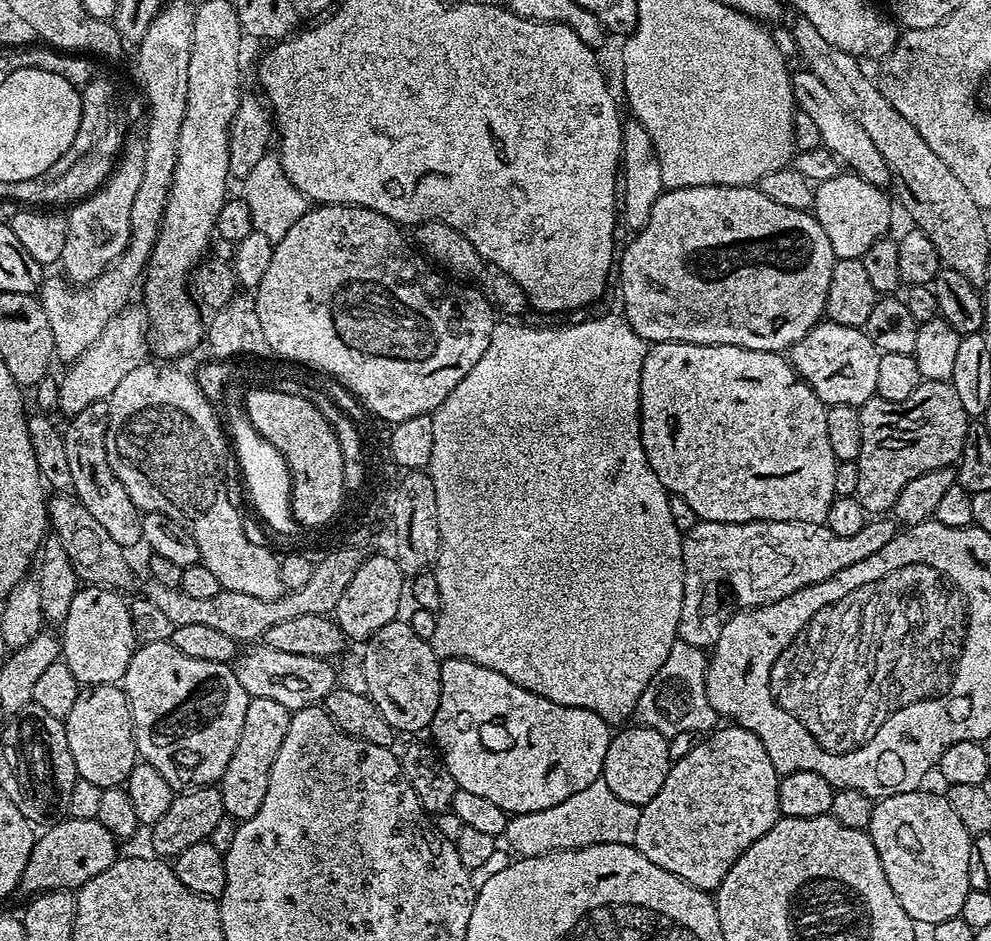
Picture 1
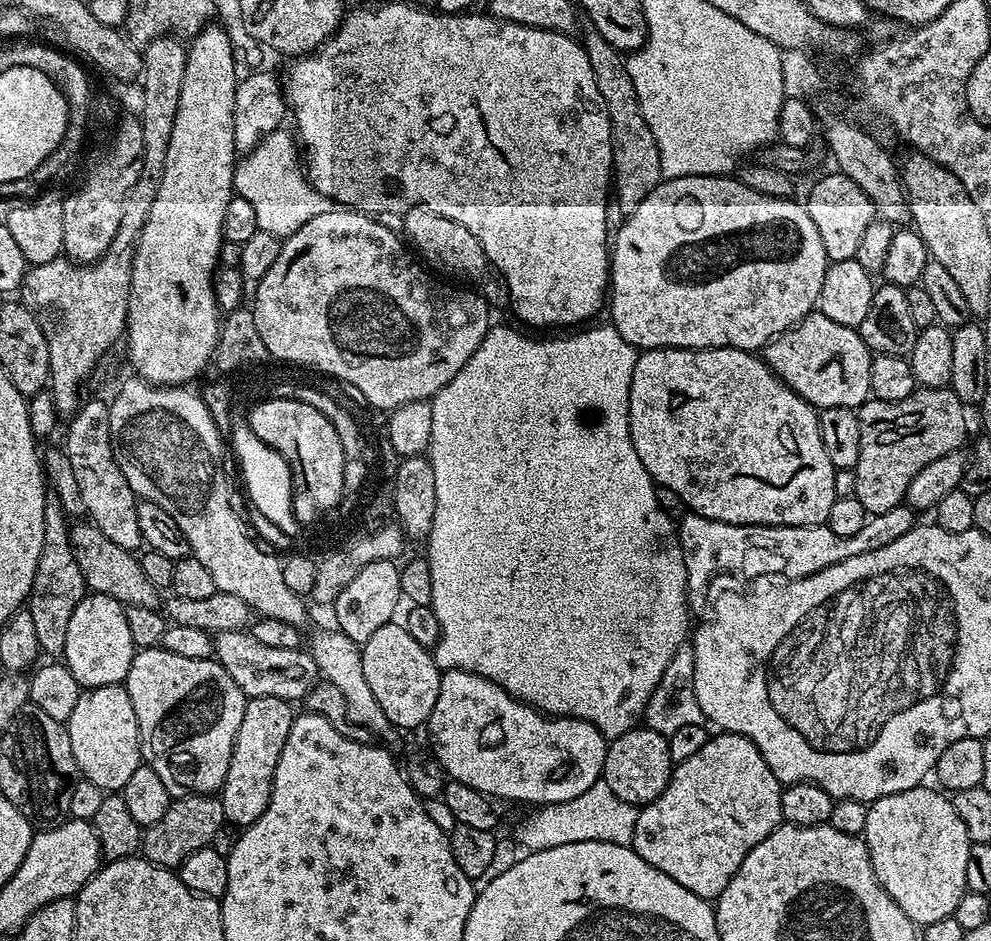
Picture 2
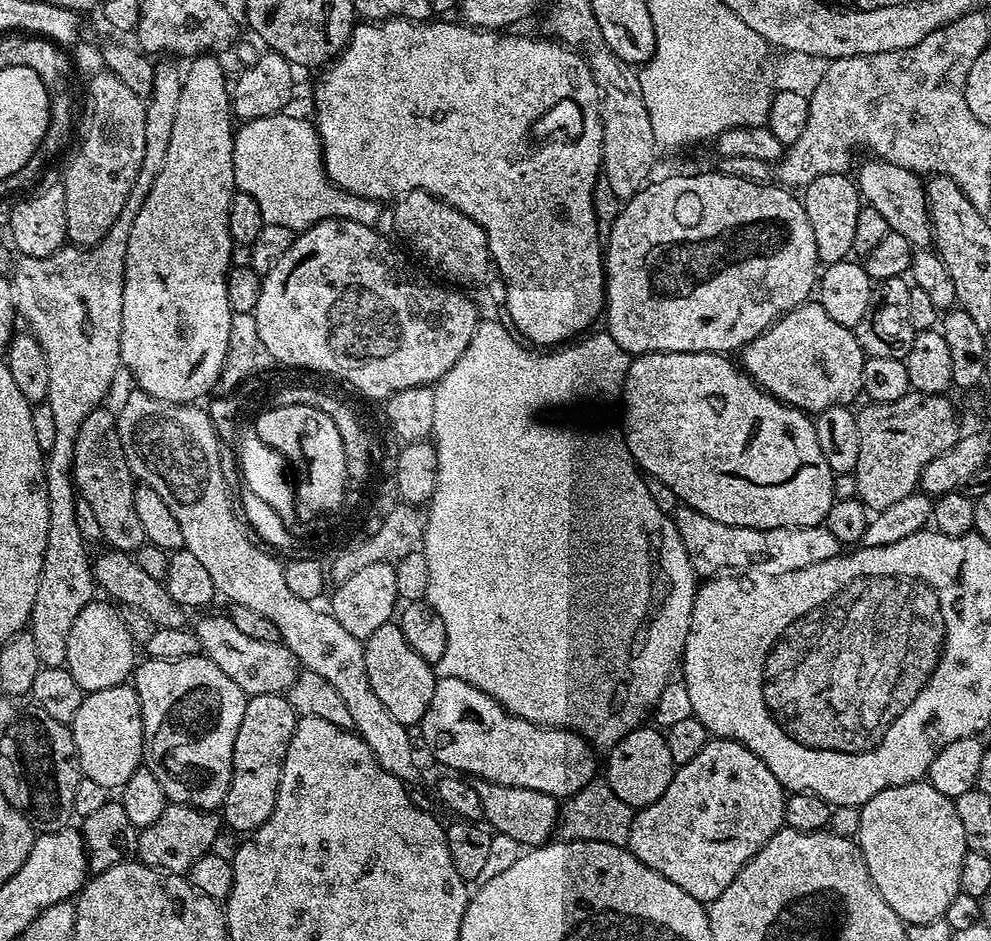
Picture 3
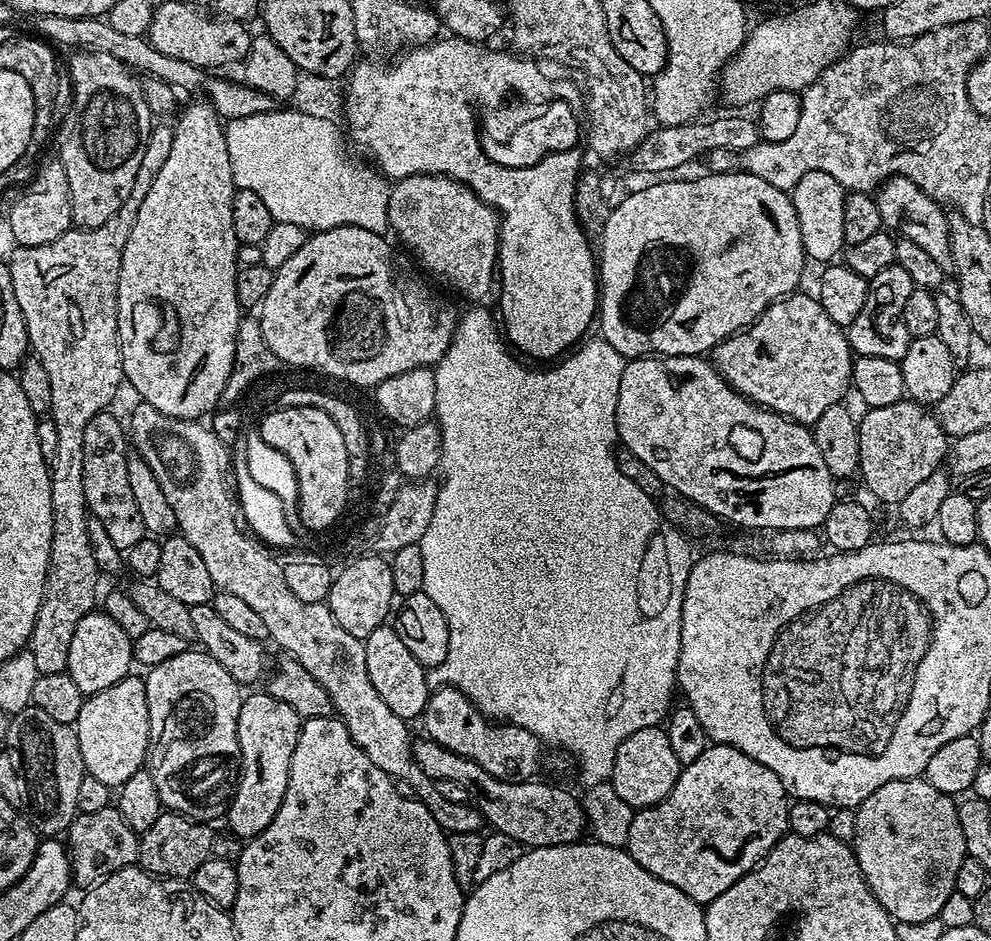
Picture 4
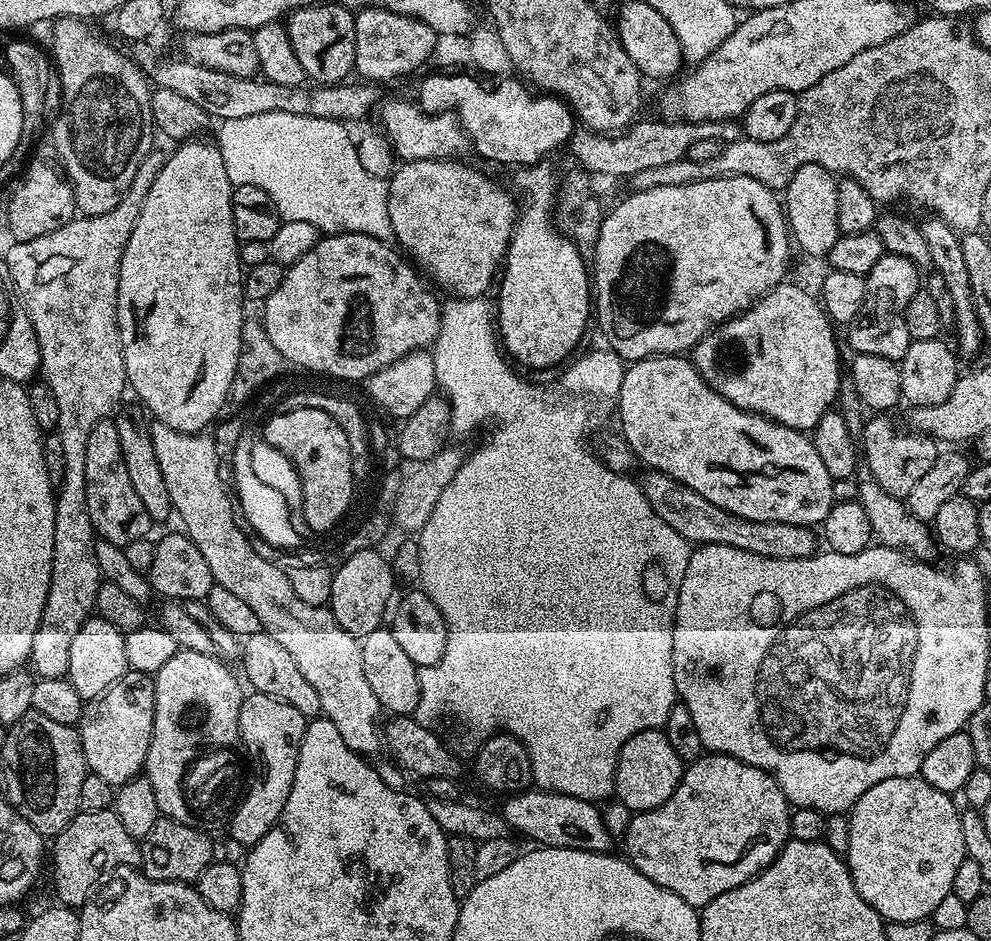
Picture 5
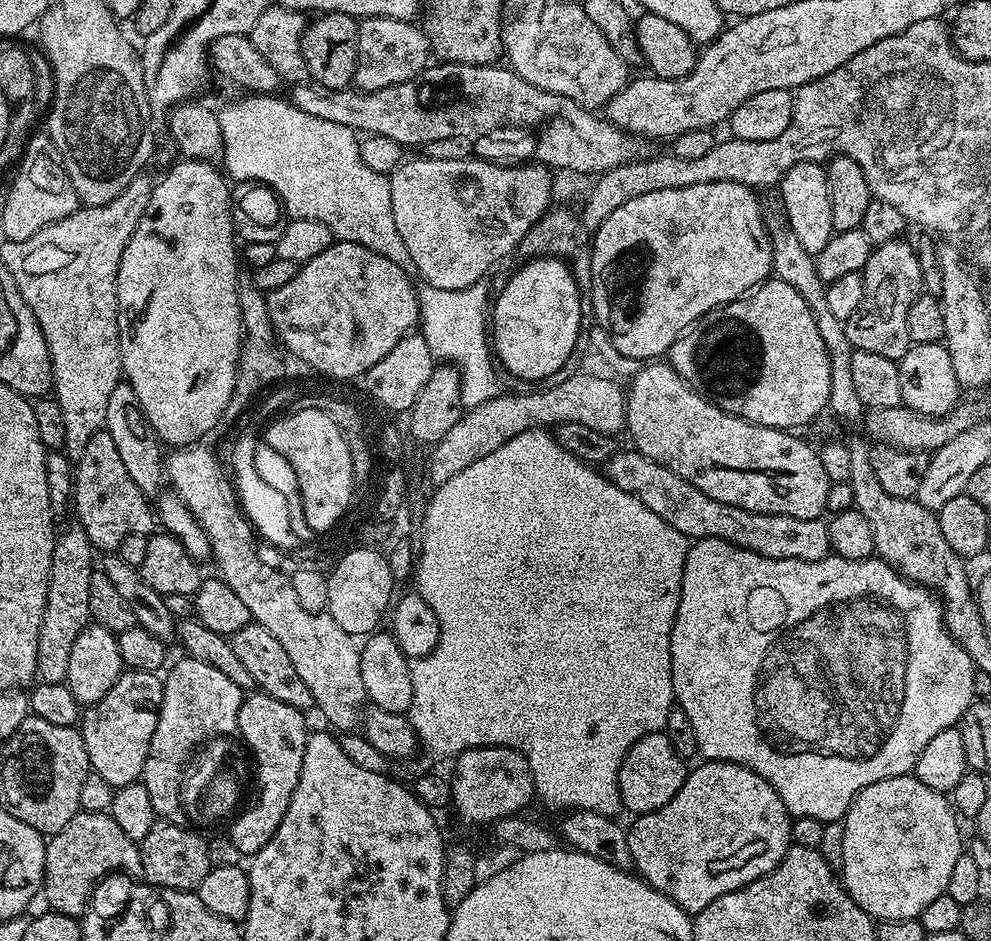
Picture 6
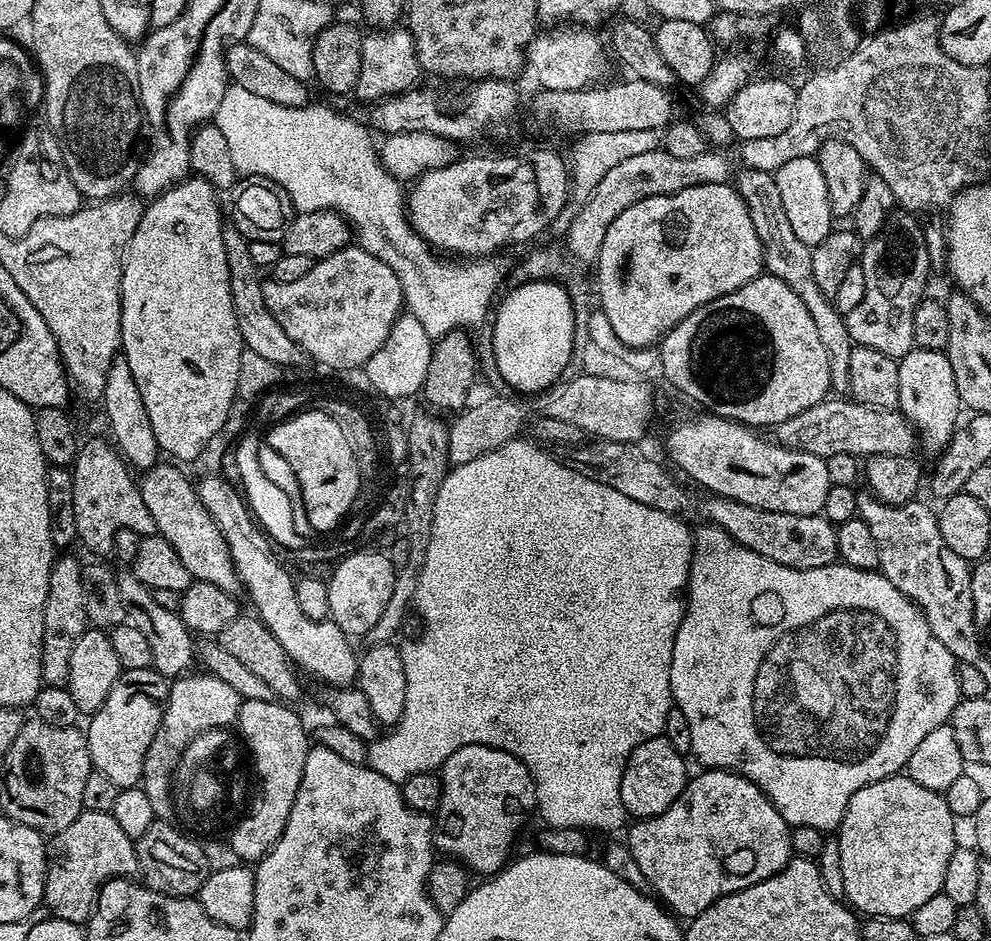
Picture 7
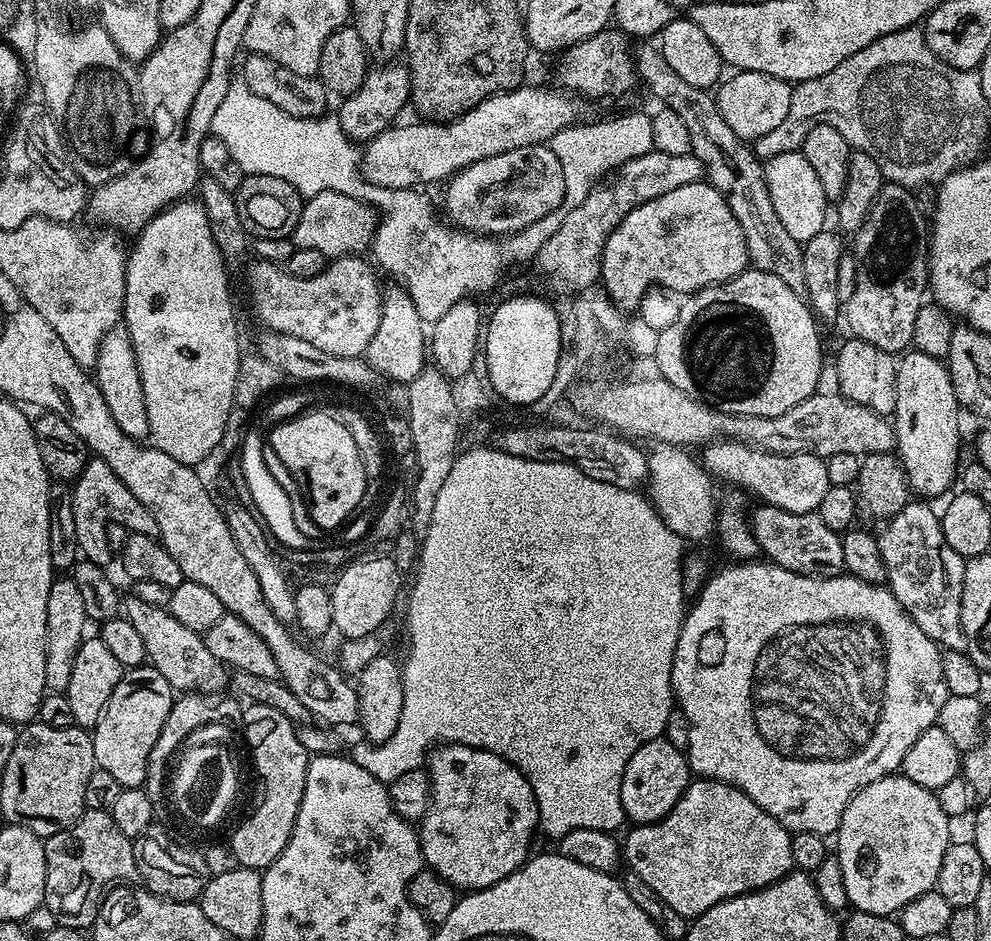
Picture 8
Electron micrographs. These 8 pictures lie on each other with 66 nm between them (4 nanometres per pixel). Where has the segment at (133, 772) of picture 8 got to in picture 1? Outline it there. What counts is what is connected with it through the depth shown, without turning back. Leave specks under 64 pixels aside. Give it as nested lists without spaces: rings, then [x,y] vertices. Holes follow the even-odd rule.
[[[93,684],[81,691],[78,702],[64,721],[70,754],[74,754],[76,775],[99,788],[119,788],[138,762],[136,736],[132,733],[132,715],[120,684]]]

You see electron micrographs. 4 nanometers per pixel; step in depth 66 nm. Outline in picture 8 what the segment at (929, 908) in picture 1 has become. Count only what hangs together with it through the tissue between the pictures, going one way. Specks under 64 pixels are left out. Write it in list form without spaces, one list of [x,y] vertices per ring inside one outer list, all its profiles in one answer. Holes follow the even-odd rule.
[[[903,774],[883,776],[878,778],[878,782],[870,782],[864,788],[859,788],[852,801],[846,806],[846,810],[842,814],[840,828],[834,834],[834,855],[842,866],[842,882],[846,882],[846,898],[849,905],[858,912],[895,917],[914,898],[933,891],[936,887],[938,869],[942,866],[942,854],[946,854],[950,843],[948,824],[950,824],[950,817],[943,812],[942,806],[939,805],[937,793],[932,792],[926,786],[918,786],[918,782],[910,782],[910,778],[906,778]]]

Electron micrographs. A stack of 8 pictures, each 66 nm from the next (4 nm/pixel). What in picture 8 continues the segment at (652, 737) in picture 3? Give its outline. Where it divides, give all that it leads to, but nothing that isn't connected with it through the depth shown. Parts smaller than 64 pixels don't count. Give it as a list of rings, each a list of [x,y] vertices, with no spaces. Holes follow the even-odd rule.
[[[666,739],[651,740],[638,750],[634,750],[634,758],[626,762],[626,770],[622,774],[622,806],[624,815],[633,825],[652,824],[661,820],[672,811],[673,806],[682,798],[690,783],[688,758]]]

